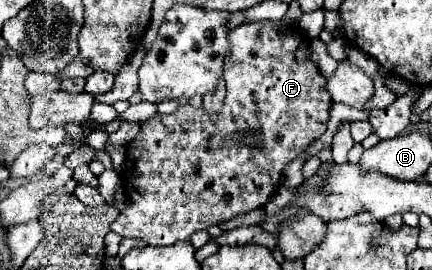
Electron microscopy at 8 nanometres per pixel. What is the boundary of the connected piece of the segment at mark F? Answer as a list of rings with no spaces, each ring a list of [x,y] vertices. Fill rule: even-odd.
[[[281,19],[255,21],[231,29],[227,41],[229,53],[223,69],[227,95],[221,111],[209,113],[203,107],[193,109],[191,105],[181,105],[171,115],[157,113],[141,123],[137,137],[127,145],[127,161],[121,171],[125,209],[111,223],[111,231],[141,239],[147,245],[169,245],[179,239],[189,239],[195,231],[259,209],[281,185],[283,167],[325,133],[331,97],[323,91],[325,77],[311,61],[309,39],[297,27]]]

